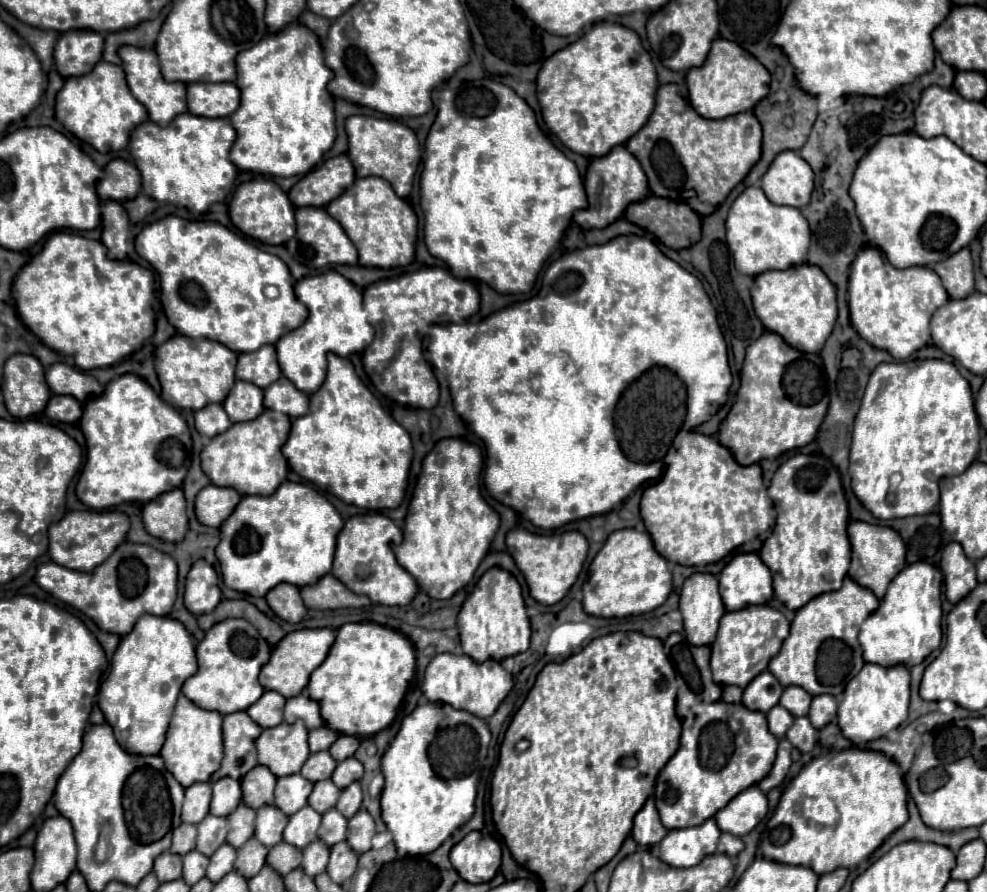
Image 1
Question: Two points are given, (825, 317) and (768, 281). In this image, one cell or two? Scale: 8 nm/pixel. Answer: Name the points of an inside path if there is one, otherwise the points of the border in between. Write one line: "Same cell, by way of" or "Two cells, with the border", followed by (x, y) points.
Same cell, by way of (818, 321), (787, 307)

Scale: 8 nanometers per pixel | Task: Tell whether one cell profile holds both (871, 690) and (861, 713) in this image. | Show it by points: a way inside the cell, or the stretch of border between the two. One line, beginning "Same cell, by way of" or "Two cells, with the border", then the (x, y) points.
Same cell, by way of (872, 707)

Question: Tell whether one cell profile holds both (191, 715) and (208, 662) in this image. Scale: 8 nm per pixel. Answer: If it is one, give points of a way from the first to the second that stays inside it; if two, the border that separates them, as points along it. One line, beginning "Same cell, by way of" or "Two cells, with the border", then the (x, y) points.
Two cells, with the border (182, 693), (189, 700), (191, 700), (193, 704), (199, 706), (199, 708), (203, 708), (203, 710), (219, 712), (219, 714), (222, 714), (223, 716)

